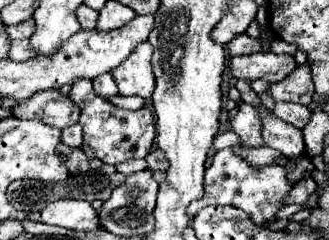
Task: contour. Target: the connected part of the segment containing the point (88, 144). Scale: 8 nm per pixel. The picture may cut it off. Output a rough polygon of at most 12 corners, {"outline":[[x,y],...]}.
{"outline":[[75,80],[87,158],[145,158],[155,138],[151,110],[133,112]]}

